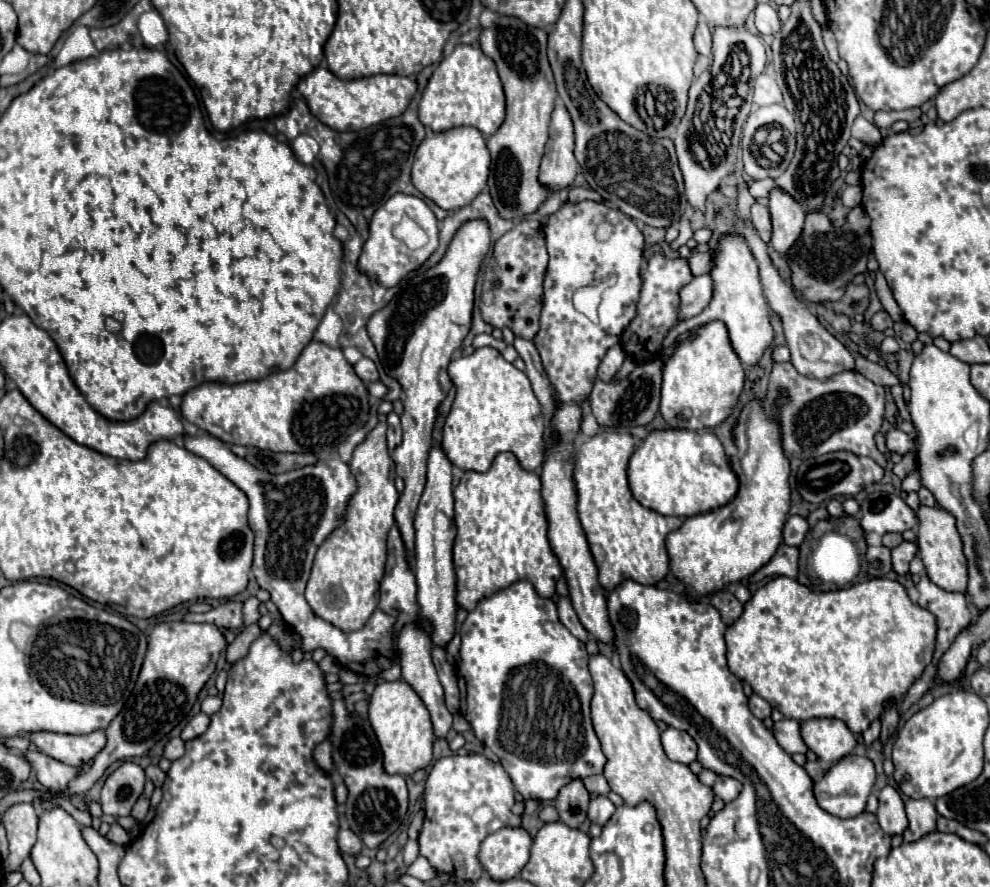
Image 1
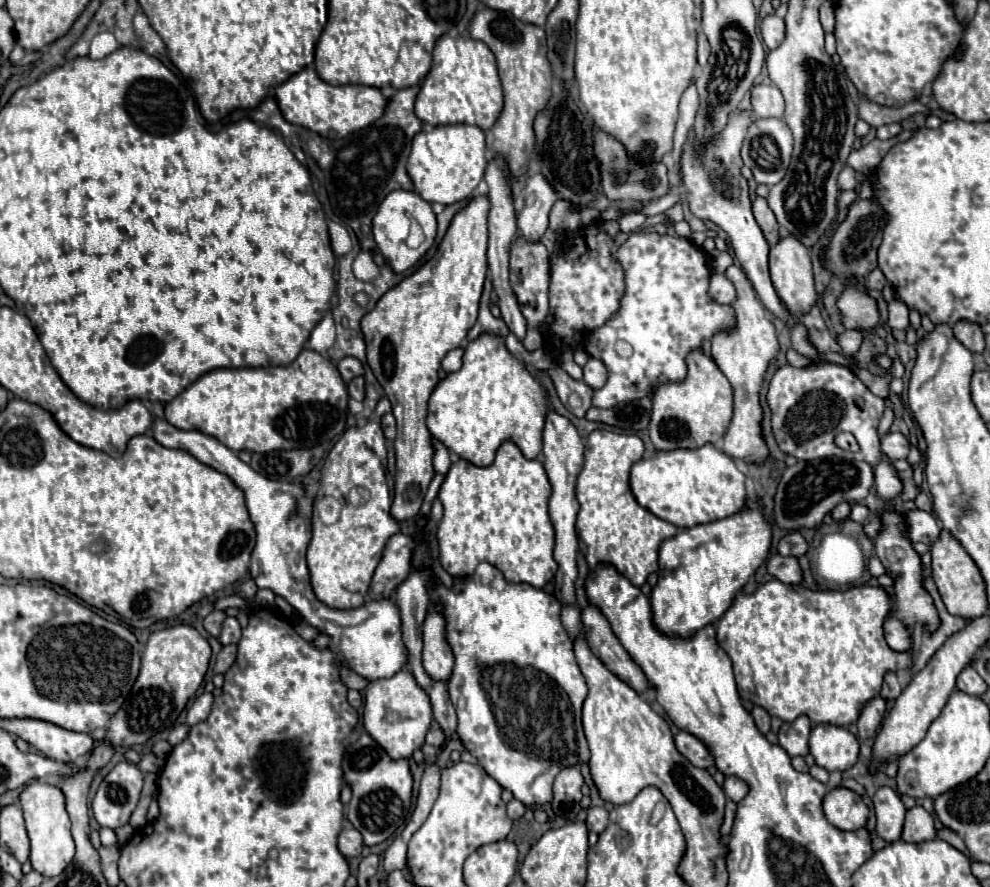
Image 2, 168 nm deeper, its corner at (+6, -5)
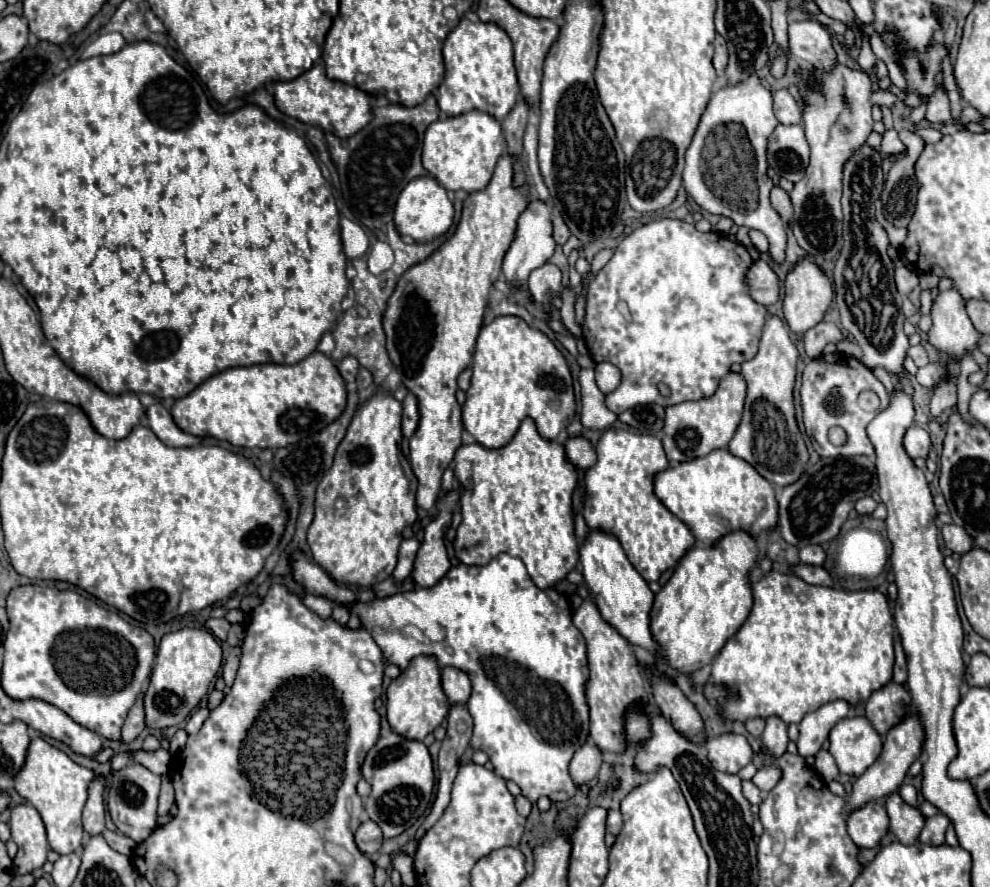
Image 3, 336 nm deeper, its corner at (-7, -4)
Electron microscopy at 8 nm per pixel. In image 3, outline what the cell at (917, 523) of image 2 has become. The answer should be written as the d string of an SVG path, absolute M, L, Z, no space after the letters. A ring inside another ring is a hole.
M942 524L940 534L944 538L946 548L950 548L950 550L954 550L958 554L964 554L964 552L968 552L972 548L970 536L966 536L964 528L958 528L956 524Z

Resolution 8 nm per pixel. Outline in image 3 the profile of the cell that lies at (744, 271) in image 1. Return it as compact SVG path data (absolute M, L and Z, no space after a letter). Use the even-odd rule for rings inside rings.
M768 314L760 338L758 352L742 364L740 374L748 384L742 422L730 440L730 452L752 464L774 486L786 486L798 480L808 462L808 452L794 418L792 388L798 364L798 350L776 314Z

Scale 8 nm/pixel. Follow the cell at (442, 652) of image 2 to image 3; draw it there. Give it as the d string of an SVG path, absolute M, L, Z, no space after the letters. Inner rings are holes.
M442 666L440 676L442 676L442 688L444 688L444 694L448 696L448 702L466 704L470 698L470 690L472 690L468 674L452 666Z

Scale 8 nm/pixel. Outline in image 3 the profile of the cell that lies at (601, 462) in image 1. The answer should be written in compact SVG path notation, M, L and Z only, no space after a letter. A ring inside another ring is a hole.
M611 427L598 440L596 454L596 464L584 476L588 498L584 500L582 516L588 518L590 530L600 530L620 540L628 560L646 582L658 580L694 544L690 528L654 496L652 480L656 472L668 468L662 442L652 434L632 434L627 429Z

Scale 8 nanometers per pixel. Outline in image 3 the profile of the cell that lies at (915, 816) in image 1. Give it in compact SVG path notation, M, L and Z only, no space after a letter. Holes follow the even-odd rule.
M938 814L938 816L932 816L926 820L922 832L920 832L920 842L924 844L942 844L944 842L944 832L948 828L948 818Z

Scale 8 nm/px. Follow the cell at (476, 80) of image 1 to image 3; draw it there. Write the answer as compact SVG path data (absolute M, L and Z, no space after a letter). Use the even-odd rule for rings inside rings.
M462 18L444 40L444 64L446 76L438 88L438 108L446 116L480 110L502 120L516 106L520 88L514 70L512 42L496 24L470 22L468 18Z

